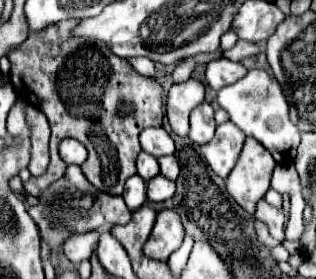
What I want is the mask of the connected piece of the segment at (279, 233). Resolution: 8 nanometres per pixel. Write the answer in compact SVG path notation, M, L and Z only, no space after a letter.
M260 200L256 206L256 214L254 214L258 220L262 220L262 222L266 222L268 224L268 228L270 234L276 238L276 240L284 240L284 222L286 222L286 218L284 218L284 212L282 212L282 208L274 208L274 206L270 206L266 200Z

